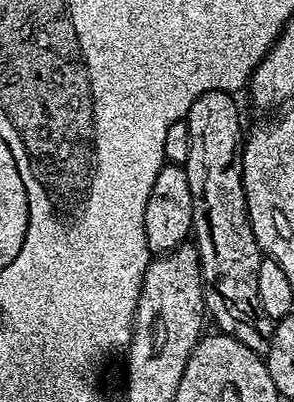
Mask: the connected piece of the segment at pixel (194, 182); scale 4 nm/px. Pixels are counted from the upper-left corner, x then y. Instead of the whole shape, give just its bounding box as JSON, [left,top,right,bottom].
[185,90,275,356]

